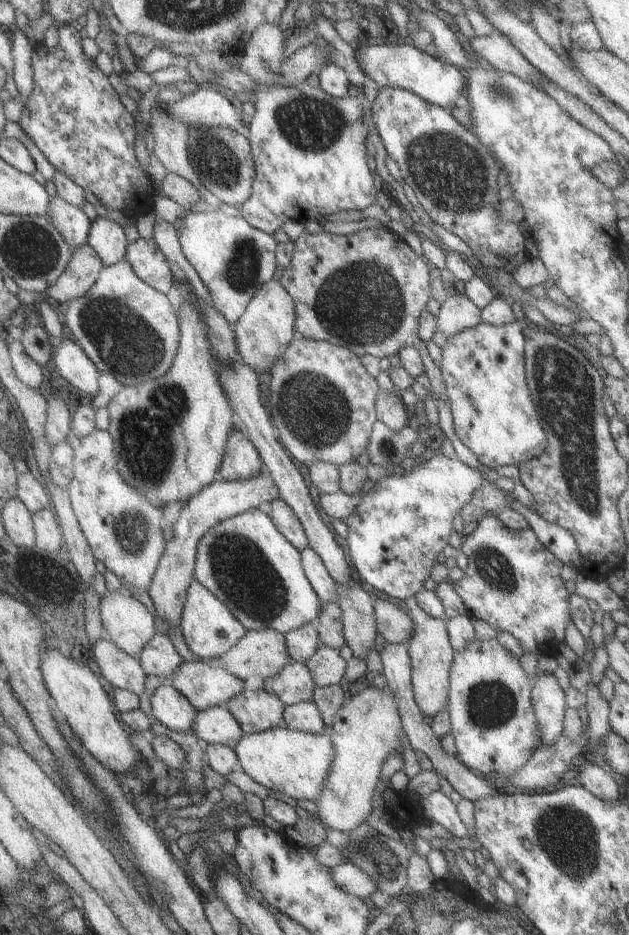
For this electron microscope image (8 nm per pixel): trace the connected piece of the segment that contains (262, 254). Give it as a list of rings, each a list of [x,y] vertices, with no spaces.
[[[212,208],[188,211],[174,226],[182,252],[208,289],[213,307],[230,325],[234,324],[258,289],[276,274],[277,240],[250,226],[242,216],[233,217]]]

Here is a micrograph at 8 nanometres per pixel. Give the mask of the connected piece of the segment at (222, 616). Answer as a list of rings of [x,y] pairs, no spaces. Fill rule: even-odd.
[[[196,579],[187,588],[179,630],[188,648],[200,660],[212,660],[220,656],[223,652],[230,650],[247,633],[227,606]]]

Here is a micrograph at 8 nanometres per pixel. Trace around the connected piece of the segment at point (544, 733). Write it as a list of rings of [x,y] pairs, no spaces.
[[[543,673],[534,678],[531,695],[541,736],[538,749],[551,745],[563,734],[563,718],[568,706],[565,690],[552,673]]]

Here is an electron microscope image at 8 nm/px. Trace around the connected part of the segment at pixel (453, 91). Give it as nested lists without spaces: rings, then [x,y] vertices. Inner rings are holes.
[[[404,43],[356,46],[356,57],[366,76],[376,82],[378,88],[398,87],[412,91],[426,102],[449,110],[456,104],[460,93],[465,94],[464,72],[448,64],[440,57],[431,57],[420,47]]]

